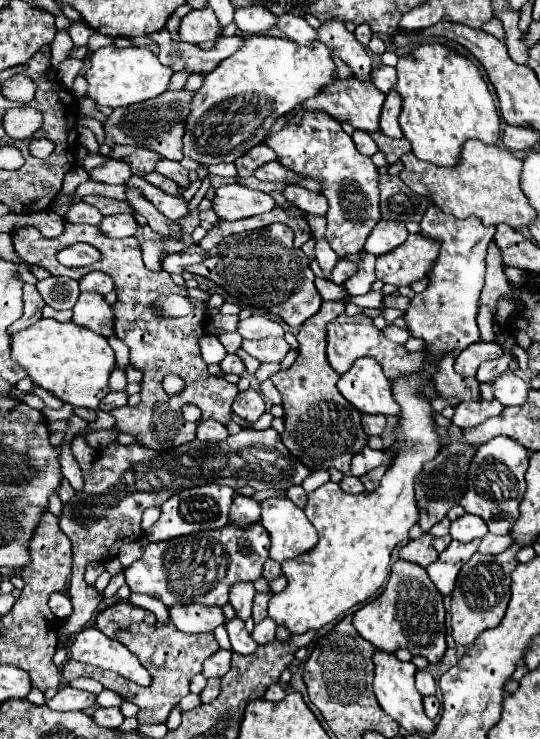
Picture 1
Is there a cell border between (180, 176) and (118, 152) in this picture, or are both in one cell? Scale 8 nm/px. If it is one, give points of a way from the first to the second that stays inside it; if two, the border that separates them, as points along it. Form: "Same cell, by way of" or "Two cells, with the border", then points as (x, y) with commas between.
Two cells, with the border (154, 171), (155, 164), (162, 157)

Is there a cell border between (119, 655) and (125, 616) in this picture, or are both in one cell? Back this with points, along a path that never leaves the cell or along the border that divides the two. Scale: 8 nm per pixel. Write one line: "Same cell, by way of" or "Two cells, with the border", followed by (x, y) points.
Two cells, with the border (151, 680), (149, 671), (139, 662), (136, 654), (133, 654), (126, 646), (123, 646), (121, 642), (107, 638), (92, 623)

